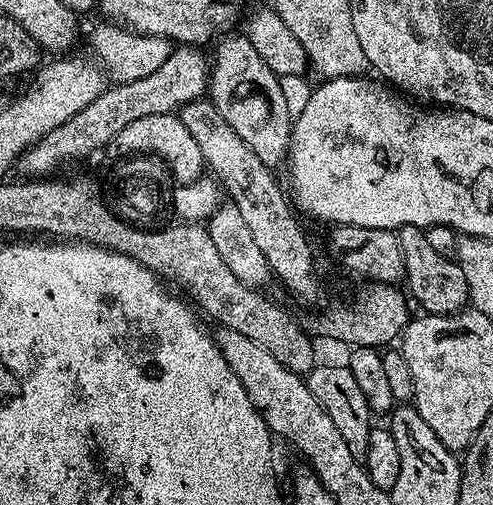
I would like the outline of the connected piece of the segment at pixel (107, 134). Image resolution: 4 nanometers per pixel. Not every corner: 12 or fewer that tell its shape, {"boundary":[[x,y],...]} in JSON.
{"boundary":[[173,46],[150,77],[109,86],[27,147],[48,177],[151,115],[205,98],[210,59]]}

